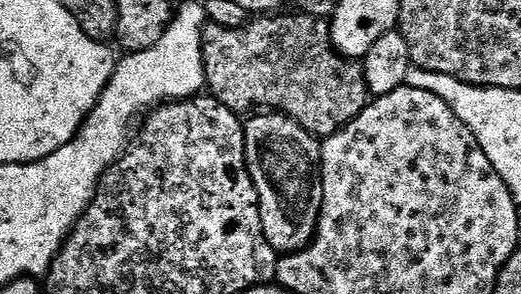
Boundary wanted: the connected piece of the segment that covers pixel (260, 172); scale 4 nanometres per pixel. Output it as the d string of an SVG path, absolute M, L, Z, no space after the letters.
M270 110L252 115L246 121L243 133L247 169L259 195L261 226L269 246L273 246L276 254L307 248L315 239L323 205L320 141L282 112Z

